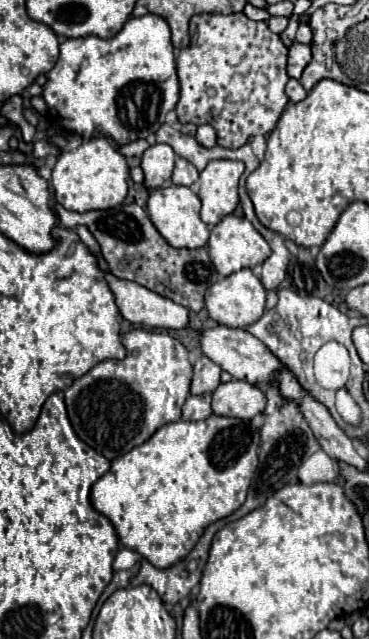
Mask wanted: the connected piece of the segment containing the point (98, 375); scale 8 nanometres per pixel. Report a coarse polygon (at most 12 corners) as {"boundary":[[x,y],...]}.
{"boundary":[[122,336],[64,392],[74,432],[114,460],[180,420],[188,350]]}

